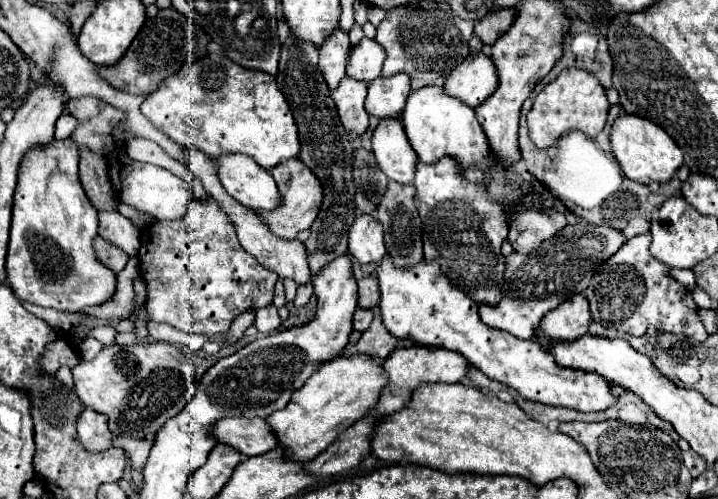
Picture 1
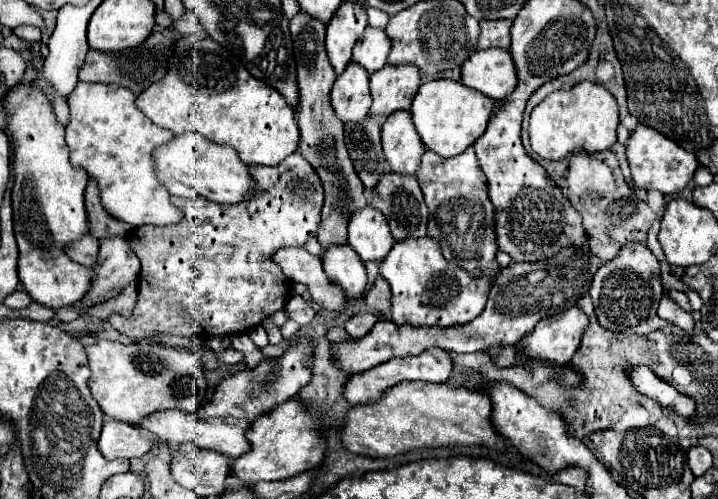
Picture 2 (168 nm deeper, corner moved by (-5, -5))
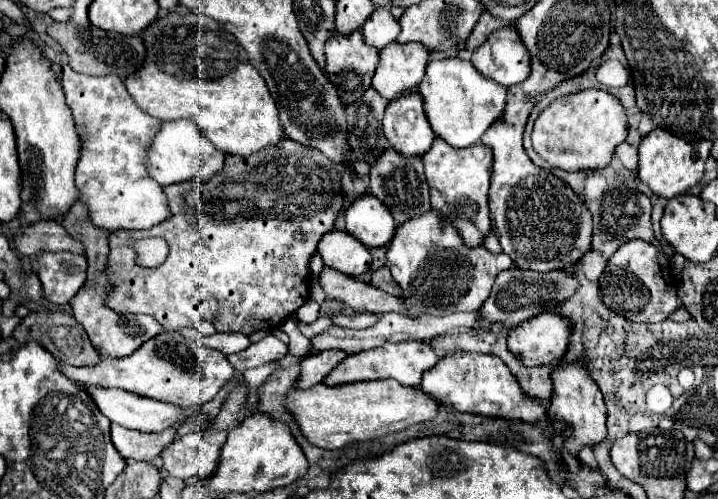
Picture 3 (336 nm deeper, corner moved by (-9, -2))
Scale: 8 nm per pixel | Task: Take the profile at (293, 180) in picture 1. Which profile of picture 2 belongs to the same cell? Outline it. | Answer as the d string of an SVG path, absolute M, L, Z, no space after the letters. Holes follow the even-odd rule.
M292 153L288 159L284 159L284 163L278 163L276 167L250 167L250 175L252 179L256 179L256 187L260 187L260 195L256 199L244 201L244 203L215 203L202 199L202 197L172 197L172 203L184 211L184 217L180 223L176 225L168 225L168 227L136 227L132 229L126 239L132 247L132 251L138 255L140 263L142 263L142 271L138 275L138 301L134 305L134 311L124 317L124 315L110 315L108 321L124 335L128 337L148 337L148 335L156 335L156 333L166 333L166 335L178 335L178 337L192 337L192 335L200 335L200 337L224 337L224 335L238 335L238 333L246 333L250 329L254 329L256 325L260 325L264 319L272 317L276 311L284 309L286 301L290 299L292 293L292 285L286 279L286 275L282 275L280 267L274 267L272 263L272 253L276 253L280 247L302 247L310 237L316 237L316 227L320 223L320 211L322 211L322 201L324 201L324 189L320 183L320 177L316 175L314 167L302 159L300 153Z

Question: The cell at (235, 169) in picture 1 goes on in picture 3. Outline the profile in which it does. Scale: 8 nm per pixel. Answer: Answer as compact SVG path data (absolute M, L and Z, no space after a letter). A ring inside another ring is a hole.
M174 120L174 122L164 122L160 126L160 134L154 136L148 154L148 172L162 186L170 186L194 178L212 180L218 172L224 170L224 162L226 162L226 154L214 148L214 144L198 132L192 120Z

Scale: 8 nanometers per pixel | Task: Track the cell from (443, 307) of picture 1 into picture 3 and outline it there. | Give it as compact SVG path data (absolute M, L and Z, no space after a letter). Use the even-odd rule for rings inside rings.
M432 210L428 216L420 216L398 226L388 246L388 268L396 284L402 288L402 300L410 316L442 316L448 312L480 310L480 304L490 296L498 272L508 270L512 264L514 262L504 252L492 254L486 248L464 248L456 228Z

